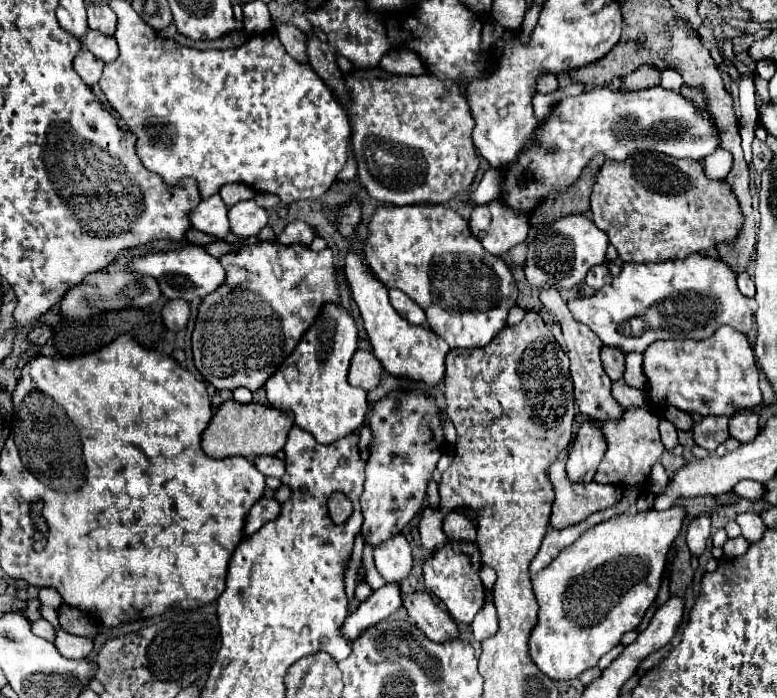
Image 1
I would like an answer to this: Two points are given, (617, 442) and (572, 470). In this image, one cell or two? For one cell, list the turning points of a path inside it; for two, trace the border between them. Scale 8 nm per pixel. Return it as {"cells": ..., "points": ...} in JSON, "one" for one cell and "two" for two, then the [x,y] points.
{"cells":"two","points":[[593,481],[594,474],[607,450],[606,437],[602,432],[599,421]]}

